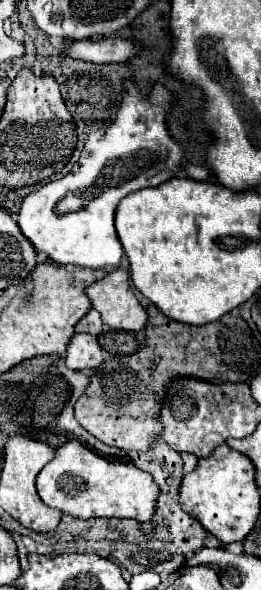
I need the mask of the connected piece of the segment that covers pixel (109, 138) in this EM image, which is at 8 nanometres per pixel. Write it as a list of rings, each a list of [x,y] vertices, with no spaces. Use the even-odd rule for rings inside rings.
[[[124,81],[122,87],[126,91],[116,119],[108,127],[88,135],[76,169],[62,179],[42,185],[22,201],[18,227],[26,239],[32,241],[36,251],[46,253],[60,265],[90,269],[116,267],[124,253],[114,227],[114,213],[120,199],[132,191],[156,187],[182,173],[186,149],[170,137],[166,123],[166,115],[176,97],[160,83],[154,83],[148,93],[144,93],[136,81]],[[66,197],[74,197],[78,207],[74,211],[58,213],[56,207]]]

